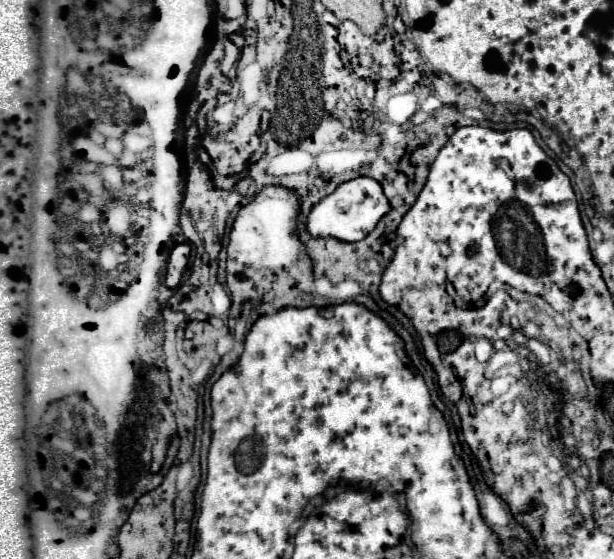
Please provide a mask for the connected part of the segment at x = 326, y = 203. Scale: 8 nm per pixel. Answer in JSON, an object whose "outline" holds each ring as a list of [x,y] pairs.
{"outline":[[[356,177],[350,181],[344,181],[336,187],[334,193],[326,195],[320,203],[312,207],[312,211],[306,217],[306,229],[312,237],[334,237],[338,241],[356,243],[362,241],[378,221],[390,211],[390,201],[386,199],[382,185],[372,177]]]}

